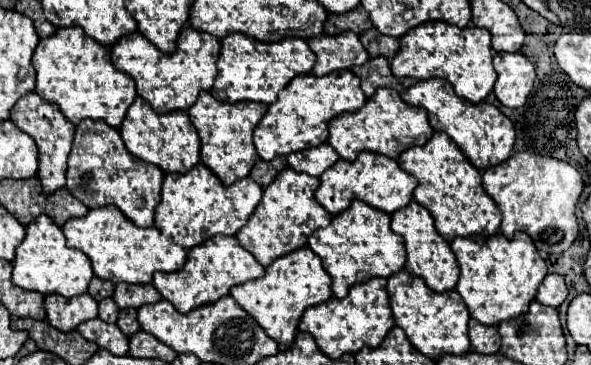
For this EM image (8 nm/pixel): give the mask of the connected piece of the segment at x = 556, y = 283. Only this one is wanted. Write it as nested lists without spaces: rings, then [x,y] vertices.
[[[548,275],[542,283],[540,283],[540,289],[536,293],[536,299],[538,303],[542,305],[550,305],[550,307],[558,307],[568,295],[568,287],[564,283],[564,279],[560,275]]]

